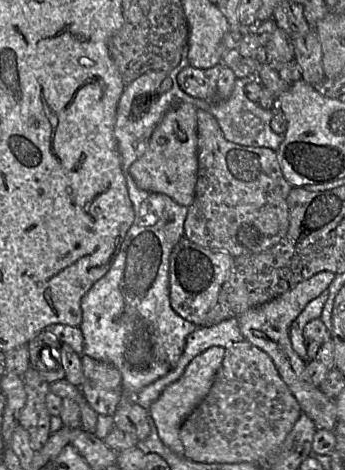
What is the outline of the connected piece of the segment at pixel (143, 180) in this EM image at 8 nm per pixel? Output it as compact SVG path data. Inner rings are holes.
M183 103L167 112L154 129L145 151L129 169L140 189L165 194L186 207L194 201L197 184L197 110L192 104Z

